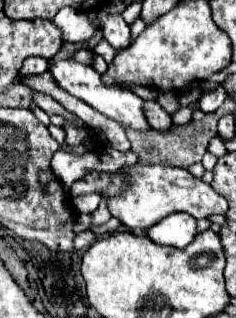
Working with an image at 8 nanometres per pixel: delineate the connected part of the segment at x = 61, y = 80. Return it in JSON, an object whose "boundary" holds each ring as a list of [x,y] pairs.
{"boundary":[[[59,60],[59,62],[53,62],[49,66],[49,72],[55,80],[57,86],[61,86],[65,92],[85,100],[91,108],[99,110],[101,114],[105,114],[107,118],[127,126],[127,128],[133,128],[133,130],[139,130],[139,132],[147,132],[149,130],[149,122],[143,114],[143,100],[139,96],[135,96],[133,92],[123,92],[121,88],[115,88],[115,86],[109,86],[101,80],[101,74],[95,72],[95,68],[91,66],[85,66],[85,64],[79,64],[75,60]]]}

